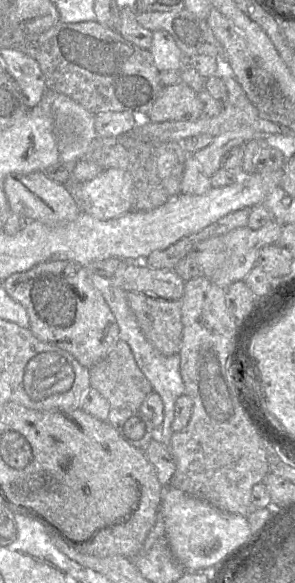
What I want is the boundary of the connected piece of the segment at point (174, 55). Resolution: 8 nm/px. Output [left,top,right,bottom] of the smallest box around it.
[148,30,183,71]

